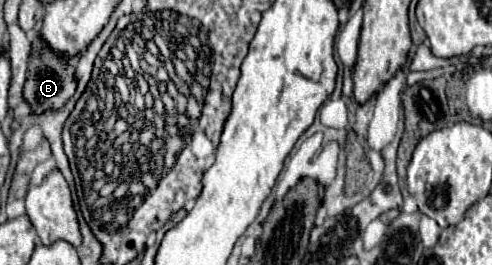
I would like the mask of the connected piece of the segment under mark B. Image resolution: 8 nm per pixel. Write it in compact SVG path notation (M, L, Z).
M42 37L32 39L30 49L30 67L28 67L28 79L24 83L24 101L32 107L34 115L42 115L46 111L60 111L66 101L76 93L76 71L72 69L74 57L62 57L62 53L54 53Z

